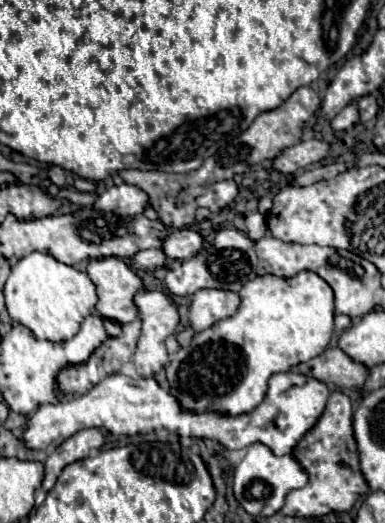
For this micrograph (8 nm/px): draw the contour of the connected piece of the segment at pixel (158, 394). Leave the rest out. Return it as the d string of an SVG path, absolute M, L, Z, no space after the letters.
M294 370L274 374L268 380L268 392L262 400L262 404L258 408L254 408L254 412L246 412L242 416L222 416L218 412L186 412L178 400L174 400L174 396L170 396L170 390L160 386L154 378L128 378L124 374L112 374L106 376L100 384L96 384L90 392L78 396L78 398L70 398L70 400L62 400L58 404L44 404L40 406L26 424L26 432L24 432L24 442L30 448L36 450L46 450L48 446L60 446L64 440L68 440L70 436L74 436L76 432L84 430L84 428L100 428L106 432L112 432L116 436L126 434L146 434L156 432L156 430L170 430L170 432L178 432L181 436L194 436L194 438L208 438L214 442L220 442L222 446L226 446L228 450L240 450L246 448L254 442L262 442L266 444L276 456L284 456L290 454L294 450L294 446L298 444L298 440L318 422L320 414L326 408L330 390L324 382L304 376Z

